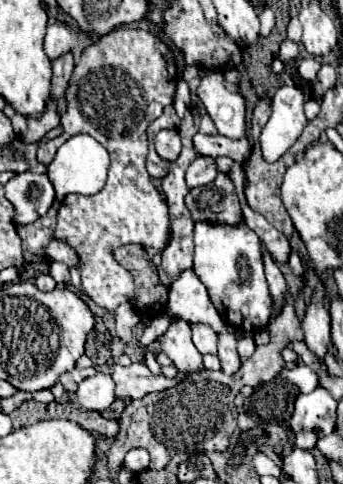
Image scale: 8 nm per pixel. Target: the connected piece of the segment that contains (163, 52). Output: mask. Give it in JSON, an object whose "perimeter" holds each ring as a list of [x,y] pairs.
{"perimeter":[[[121,27],[115,33],[101,37],[97,43],[93,43],[83,51],[81,61],[75,65],[69,87],[65,91],[67,109],[61,113],[63,135],[39,143],[39,151],[37,151],[39,161],[51,161],[55,157],[55,151],[67,139],[83,133],[97,139],[109,151],[111,167],[109,167],[107,185],[97,195],[91,197],[65,197],[59,207],[57,227],[55,227],[55,239],[69,243],[81,257],[79,271],[81,271],[85,293],[105,309],[115,309],[121,303],[131,301],[135,295],[135,283],[131,277],[127,277],[127,271],[117,261],[113,261],[113,249],[127,243],[139,243],[143,247],[161,251],[169,241],[167,201],[163,199],[161,191],[151,183],[151,177],[145,169],[145,157],[147,157],[145,129],[163,113],[167,105],[173,103],[175,87],[177,87],[177,71],[169,47],[159,37],[155,37],[145,29]]]}

